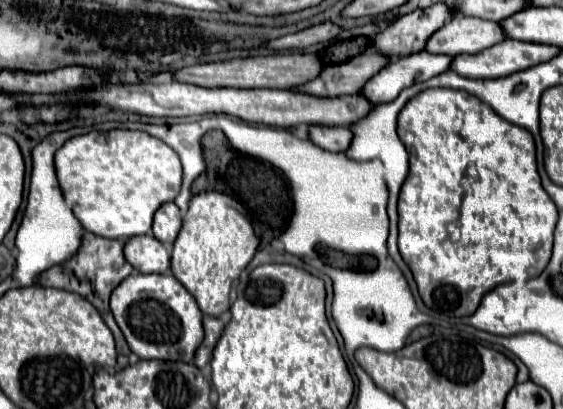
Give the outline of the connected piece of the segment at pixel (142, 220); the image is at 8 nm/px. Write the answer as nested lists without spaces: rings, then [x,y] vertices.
[[[93,130],[69,138],[55,152],[55,172],[69,208],[81,226],[101,238],[149,234],[155,210],[175,200],[181,186],[181,162],[159,138],[139,130]]]

